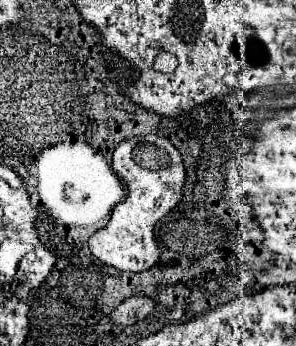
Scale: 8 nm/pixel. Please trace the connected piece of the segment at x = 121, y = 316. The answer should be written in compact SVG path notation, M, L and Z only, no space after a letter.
M131 296L127 298L125 302L121 302L115 312L111 312L109 320L117 326L129 326L133 322L139 322L143 320L145 316L149 316L153 312L155 304L149 300L149 298L143 298L143 296Z

